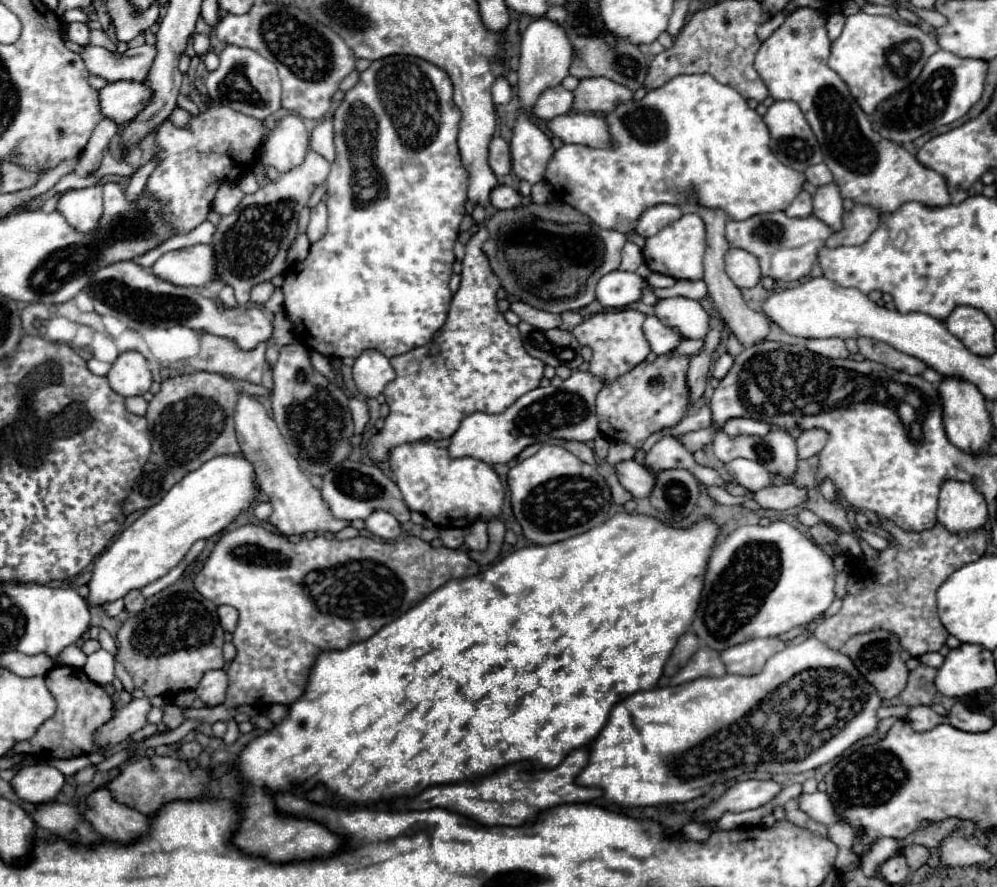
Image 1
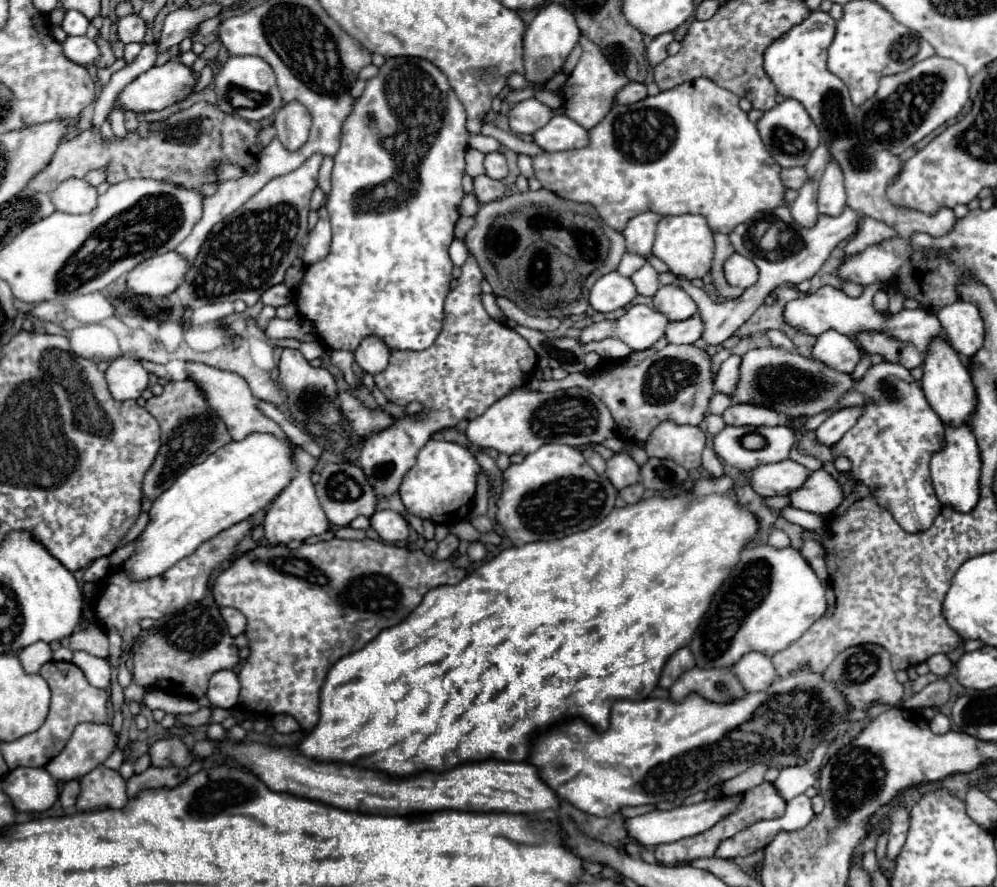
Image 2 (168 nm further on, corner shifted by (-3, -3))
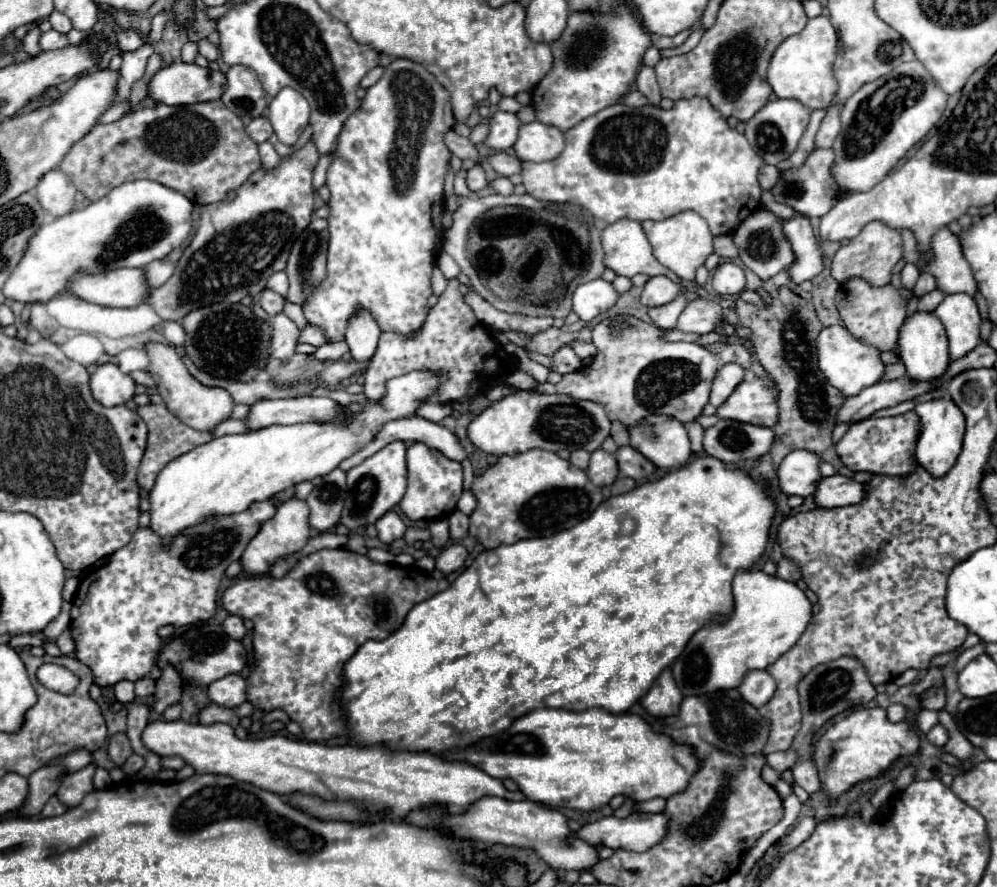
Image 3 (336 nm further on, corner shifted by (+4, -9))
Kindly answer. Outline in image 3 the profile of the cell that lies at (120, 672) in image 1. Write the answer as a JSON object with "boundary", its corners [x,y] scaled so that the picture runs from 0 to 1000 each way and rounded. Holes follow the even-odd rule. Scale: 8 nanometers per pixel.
{"boundary":[[[210,794],[208,798],[204,798],[200,803],[200,814],[202,816],[216,816],[216,814],[226,814],[234,821],[240,818],[240,809],[236,807],[236,800],[228,800],[228,798],[222,798],[222,796],[216,796],[216,794]]]}

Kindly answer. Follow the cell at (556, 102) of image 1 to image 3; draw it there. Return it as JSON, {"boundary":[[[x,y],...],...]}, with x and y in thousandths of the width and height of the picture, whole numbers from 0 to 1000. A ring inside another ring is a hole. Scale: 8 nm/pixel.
{"boundary":[[[496,126],[490,138],[494,144],[492,144],[486,162],[496,169],[513,167],[521,153],[521,144],[525,142],[525,138],[519,133],[519,129],[513,129],[513,126]]]}

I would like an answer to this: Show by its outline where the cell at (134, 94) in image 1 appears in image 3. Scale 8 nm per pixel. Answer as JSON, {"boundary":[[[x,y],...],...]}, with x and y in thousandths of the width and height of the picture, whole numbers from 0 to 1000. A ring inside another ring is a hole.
{"boundary":[[[174,70],[165,77],[161,77],[147,95],[147,110],[151,110],[155,117],[168,117],[168,120],[184,120],[184,117],[198,117],[208,113],[220,113],[220,106],[224,106],[224,81],[202,77],[198,72],[186,72],[186,70]]]}

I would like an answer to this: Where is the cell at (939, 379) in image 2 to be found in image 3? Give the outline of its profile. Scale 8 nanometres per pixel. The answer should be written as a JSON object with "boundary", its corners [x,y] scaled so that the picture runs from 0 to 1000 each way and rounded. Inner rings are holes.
{"boundary":[[[918,352],[906,363],[902,377],[902,404],[916,431],[938,431],[948,424],[952,415],[952,390],[946,365],[936,352]]]}

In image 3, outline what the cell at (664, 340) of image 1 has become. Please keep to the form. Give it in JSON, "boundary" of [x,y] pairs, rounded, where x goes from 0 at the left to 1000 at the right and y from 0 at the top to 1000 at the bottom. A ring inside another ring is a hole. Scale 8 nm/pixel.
{"boundary":[[[701,336],[701,338],[691,340],[687,345],[677,370],[683,374],[695,374],[695,377],[703,379],[703,377],[715,374],[719,361],[723,361],[721,343],[707,338],[707,336]]]}

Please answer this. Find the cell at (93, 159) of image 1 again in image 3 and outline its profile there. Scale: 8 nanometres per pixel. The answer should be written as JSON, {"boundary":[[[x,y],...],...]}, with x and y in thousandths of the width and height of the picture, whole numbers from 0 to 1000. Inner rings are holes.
{"boundary":[[[123,115],[123,117],[115,117],[115,120],[111,120],[111,122],[99,133],[99,138],[101,138],[101,140],[111,140],[111,138],[119,135],[125,126],[127,126],[127,115]]]}

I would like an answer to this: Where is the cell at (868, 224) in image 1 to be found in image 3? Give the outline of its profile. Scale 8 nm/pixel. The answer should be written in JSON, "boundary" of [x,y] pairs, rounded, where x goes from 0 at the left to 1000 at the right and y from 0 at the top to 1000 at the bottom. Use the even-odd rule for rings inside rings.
{"boundary":[[[872,250],[850,277],[844,277],[840,282],[834,298],[834,311],[842,320],[848,320],[854,313],[866,313],[874,322],[880,322],[880,325],[890,322],[894,318],[894,304],[904,293],[904,286],[906,286],[906,280],[904,280],[902,259],[896,259],[886,250]]]}

